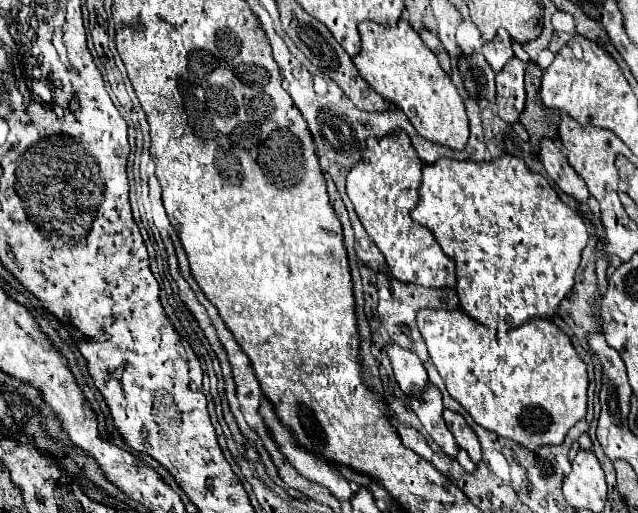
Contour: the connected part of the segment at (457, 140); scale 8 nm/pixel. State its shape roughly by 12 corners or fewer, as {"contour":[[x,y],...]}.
{"contour":[[408,21],[358,27],[362,79],[418,135],[468,143],[464,101]]}

